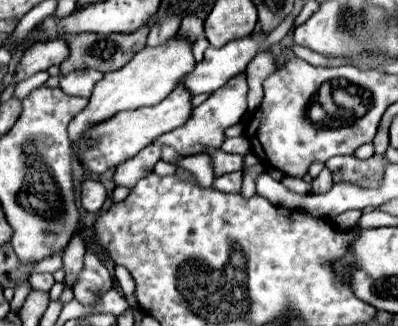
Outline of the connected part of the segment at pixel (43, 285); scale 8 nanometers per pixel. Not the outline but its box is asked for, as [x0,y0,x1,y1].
[30,273,54,291]

